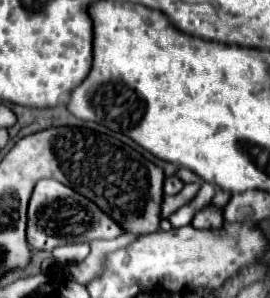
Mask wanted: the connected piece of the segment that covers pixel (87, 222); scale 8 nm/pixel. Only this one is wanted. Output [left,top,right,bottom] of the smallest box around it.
[27,179,123,251]

